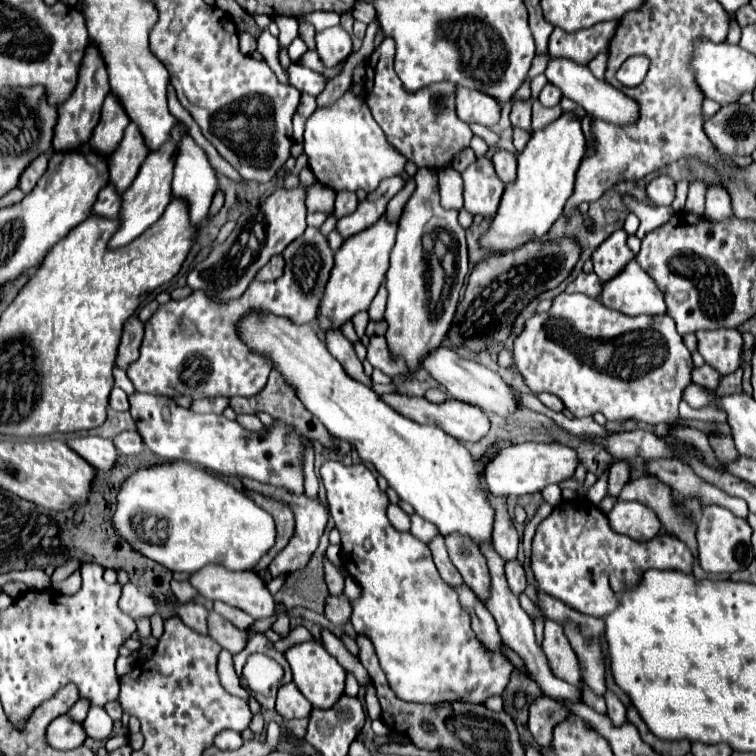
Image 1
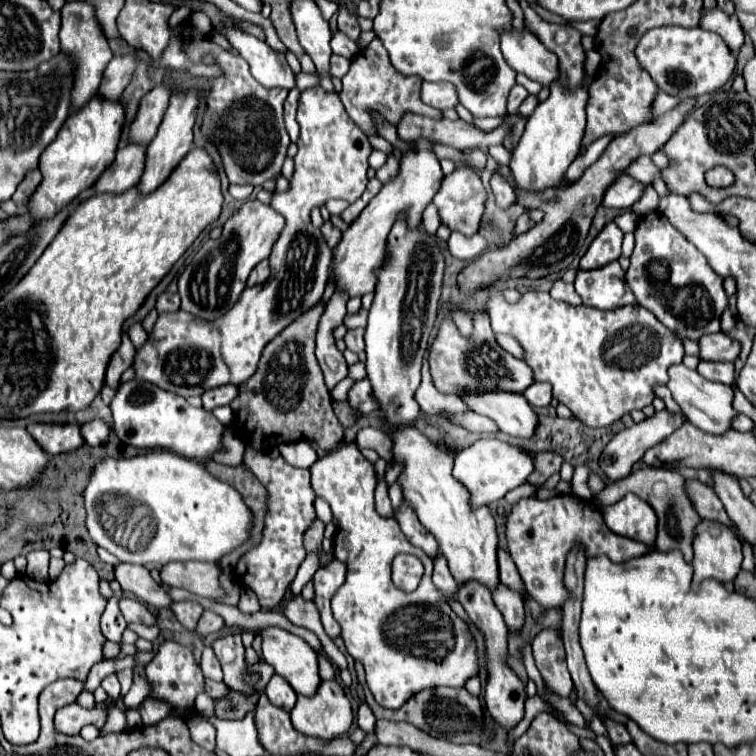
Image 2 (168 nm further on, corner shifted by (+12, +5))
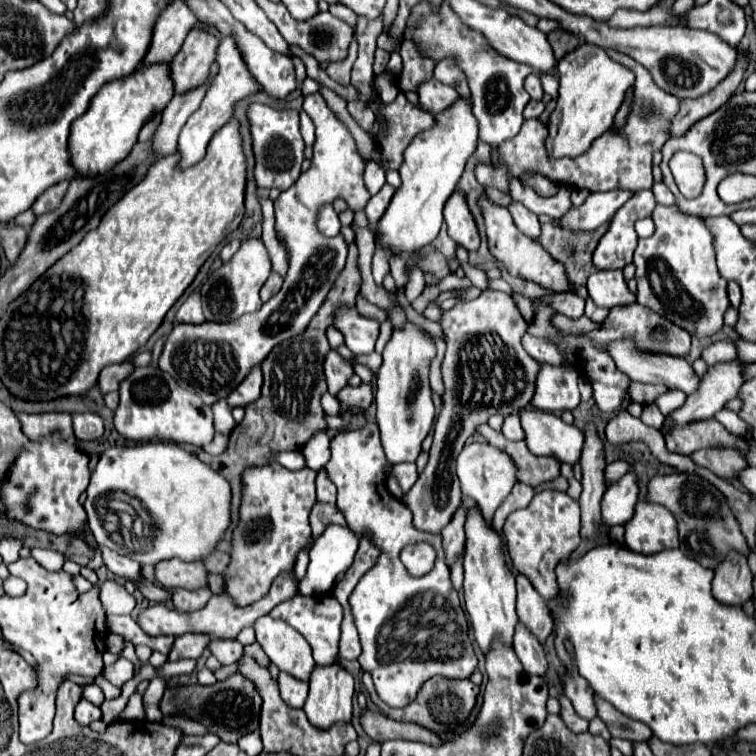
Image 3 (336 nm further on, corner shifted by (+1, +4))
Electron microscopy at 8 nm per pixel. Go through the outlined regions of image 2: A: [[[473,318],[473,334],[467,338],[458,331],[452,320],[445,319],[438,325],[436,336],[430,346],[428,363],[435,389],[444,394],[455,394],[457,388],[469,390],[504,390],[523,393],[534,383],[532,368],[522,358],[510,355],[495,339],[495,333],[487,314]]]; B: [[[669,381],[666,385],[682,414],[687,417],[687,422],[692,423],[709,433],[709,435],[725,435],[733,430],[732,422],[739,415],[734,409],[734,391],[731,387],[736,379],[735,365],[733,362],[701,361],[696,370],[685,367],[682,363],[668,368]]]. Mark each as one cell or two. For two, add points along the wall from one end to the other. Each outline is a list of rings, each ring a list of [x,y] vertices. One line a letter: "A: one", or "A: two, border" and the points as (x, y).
A: one
B: two, border (695, 371), (710, 380), (723, 382), (730, 386)

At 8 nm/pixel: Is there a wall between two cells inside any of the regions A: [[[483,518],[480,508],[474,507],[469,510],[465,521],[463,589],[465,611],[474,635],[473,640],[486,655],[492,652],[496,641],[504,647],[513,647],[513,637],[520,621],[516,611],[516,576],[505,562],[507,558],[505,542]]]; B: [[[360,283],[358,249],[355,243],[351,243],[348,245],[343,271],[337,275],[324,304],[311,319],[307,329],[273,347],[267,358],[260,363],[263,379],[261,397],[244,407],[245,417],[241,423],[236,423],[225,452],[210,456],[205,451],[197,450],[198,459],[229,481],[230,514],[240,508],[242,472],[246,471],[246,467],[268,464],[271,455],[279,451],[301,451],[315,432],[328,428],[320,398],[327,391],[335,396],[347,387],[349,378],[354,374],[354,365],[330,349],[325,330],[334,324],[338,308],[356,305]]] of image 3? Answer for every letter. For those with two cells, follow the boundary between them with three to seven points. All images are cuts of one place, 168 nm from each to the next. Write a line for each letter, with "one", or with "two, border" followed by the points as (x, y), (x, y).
A: one
B: two, border (329, 348), (322, 361), (322, 370), (327, 390)

